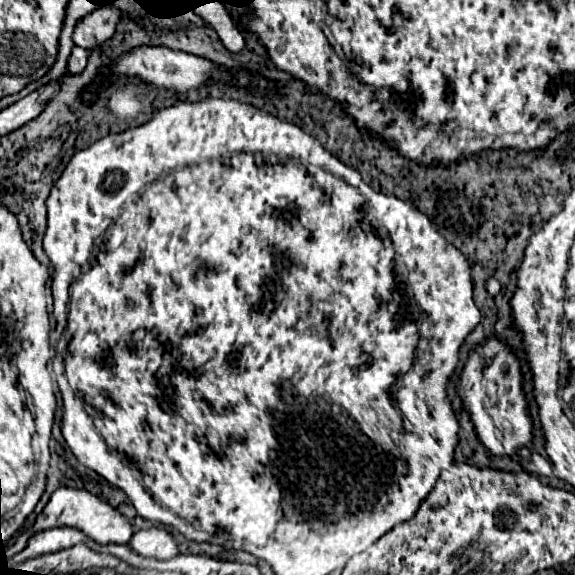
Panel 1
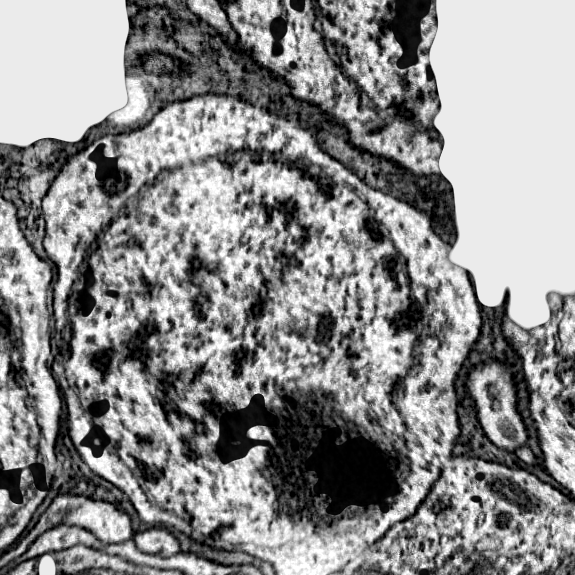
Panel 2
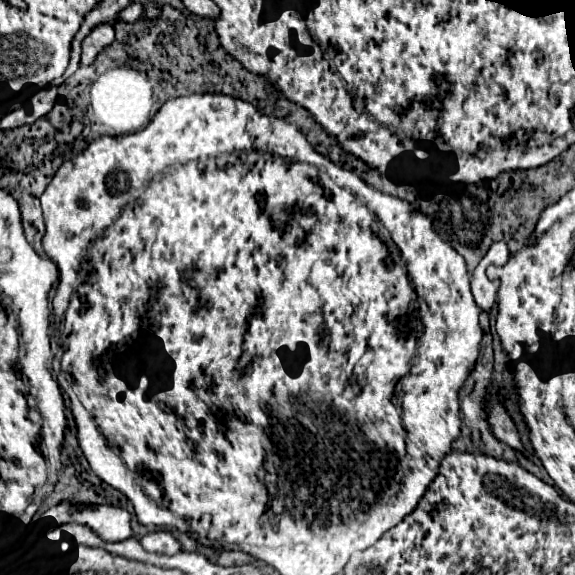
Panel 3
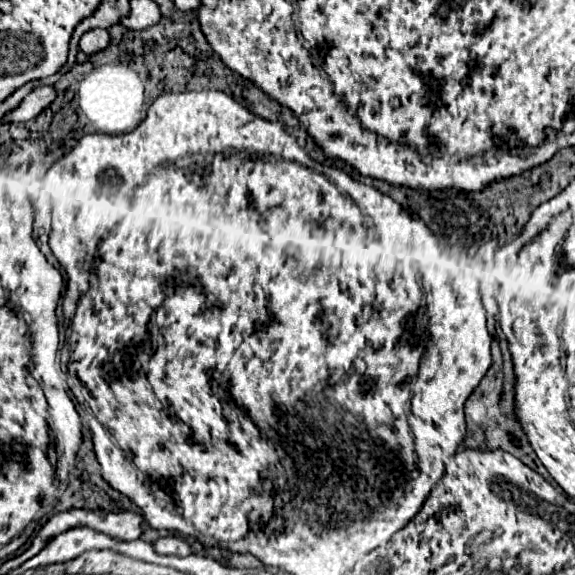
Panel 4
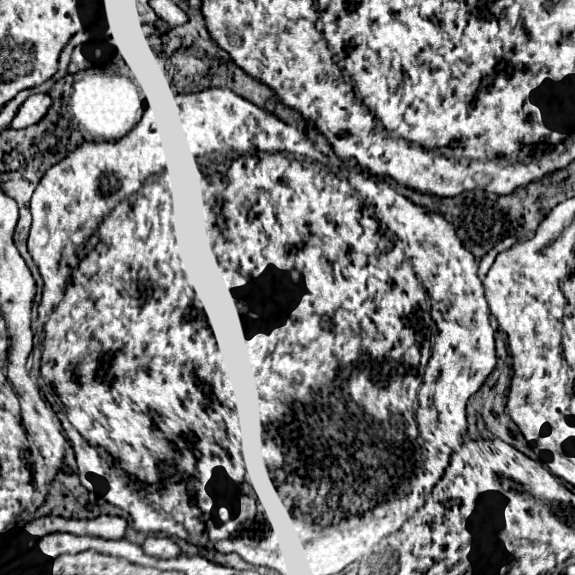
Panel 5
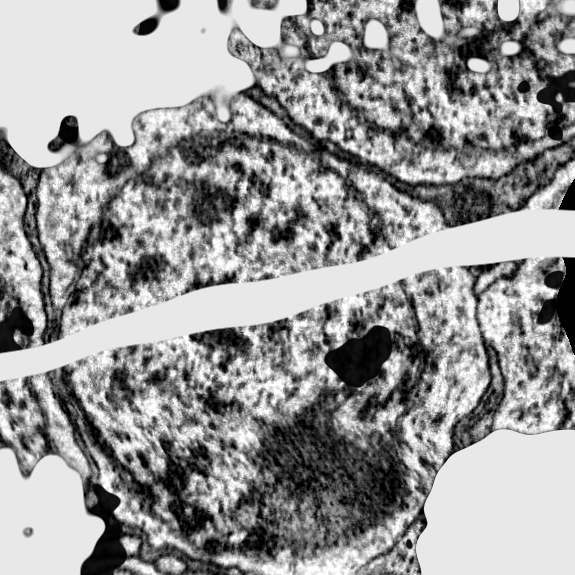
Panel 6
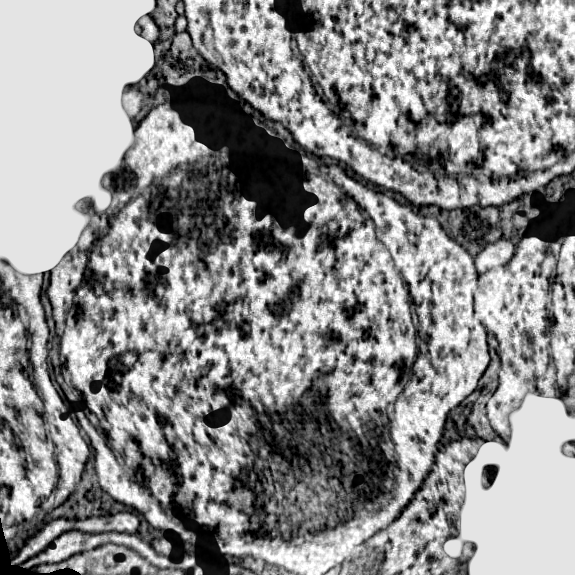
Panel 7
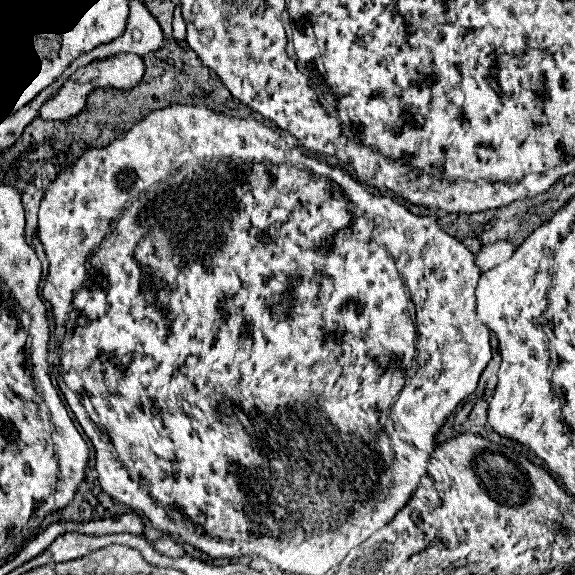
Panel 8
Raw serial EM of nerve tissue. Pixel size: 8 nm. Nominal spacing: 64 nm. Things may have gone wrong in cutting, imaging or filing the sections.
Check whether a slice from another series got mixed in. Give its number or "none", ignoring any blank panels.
none

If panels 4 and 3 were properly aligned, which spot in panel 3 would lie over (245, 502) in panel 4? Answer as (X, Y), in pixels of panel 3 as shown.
(237, 500)

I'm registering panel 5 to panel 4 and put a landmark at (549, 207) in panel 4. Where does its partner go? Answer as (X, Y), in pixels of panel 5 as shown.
(568, 205)

